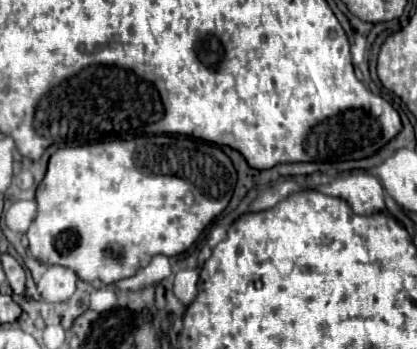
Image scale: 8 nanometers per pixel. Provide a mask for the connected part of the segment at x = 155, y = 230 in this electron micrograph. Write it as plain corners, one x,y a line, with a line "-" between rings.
155,135
155,137
137,137
137,139
129,139
129,141
107,141
107,143
95,143
95,145
57,149
51,155
47,173
35,193
37,217
33,219
33,223
27,231
29,251
41,263
63,265
63,267
77,271
79,279
83,279
87,283
101,281
105,285
113,285
125,277
135,275
141,267
147,267
151,257
157,253
171,257
171,255
179,255
179,253
187,251
197,241
197,237
203,233
203,229
227,207
227,203
233,195
233,189
235,189
235,181
237,181
237,173
235,173
231,159
217,145
195,139
195,137
187,137
187,135

